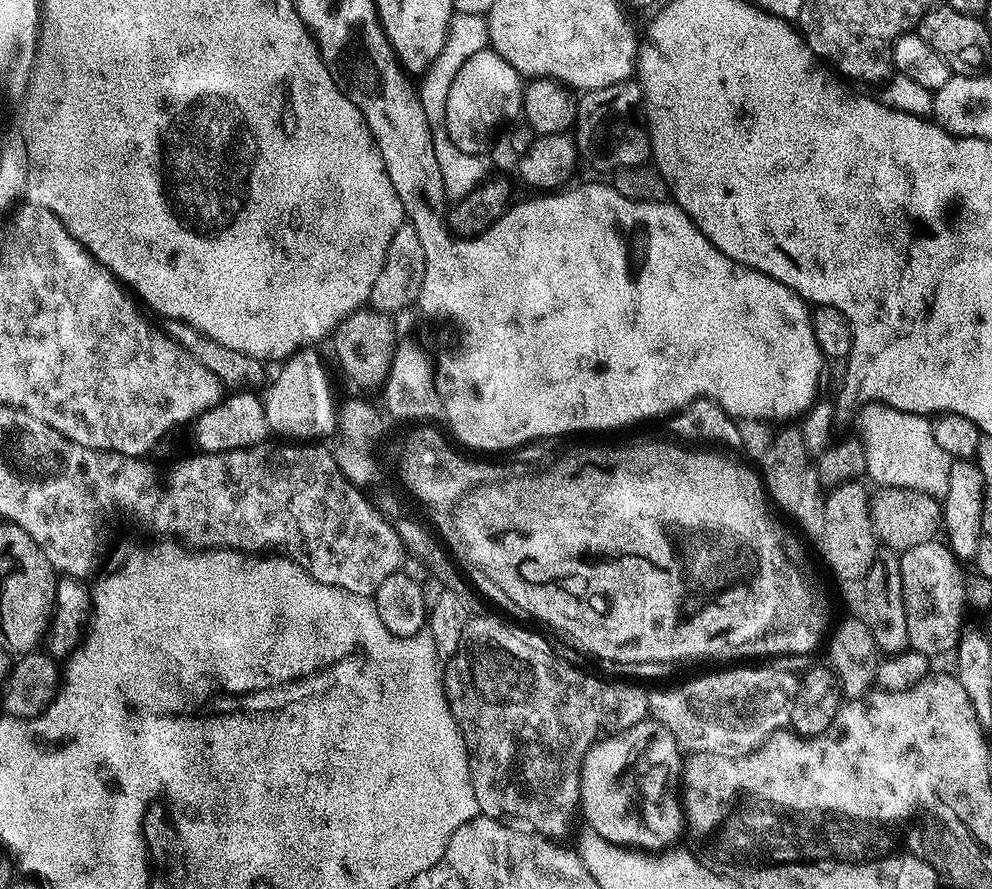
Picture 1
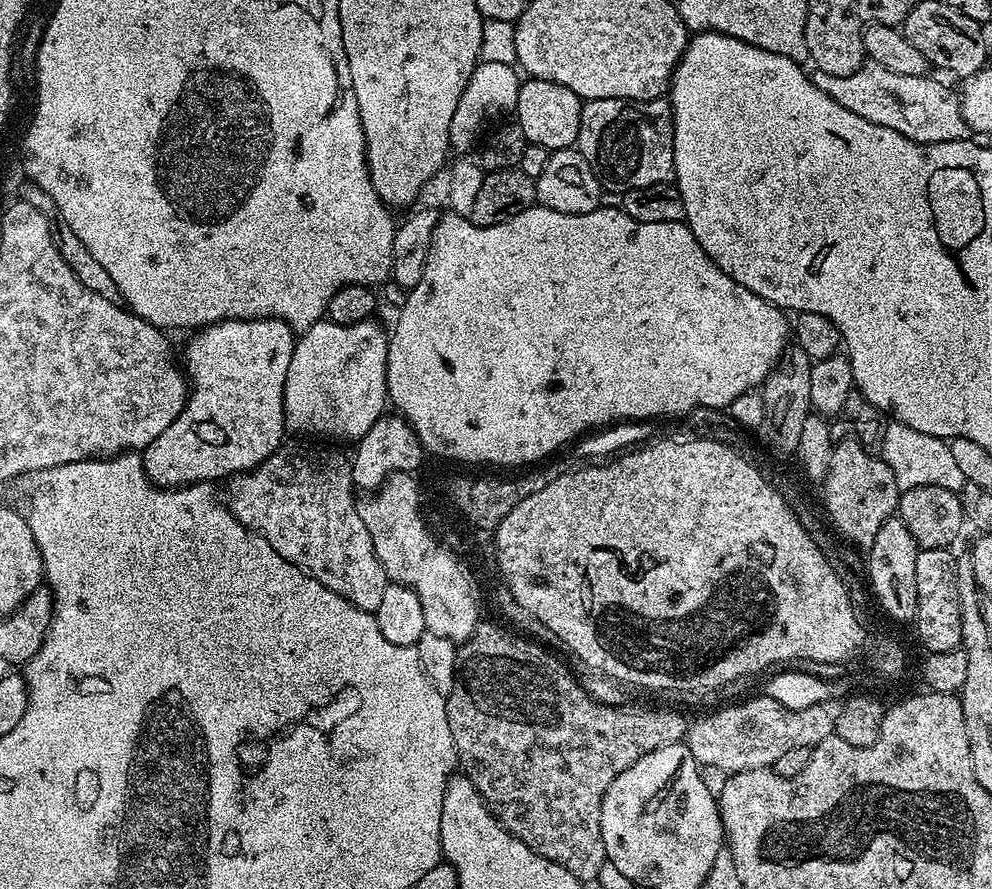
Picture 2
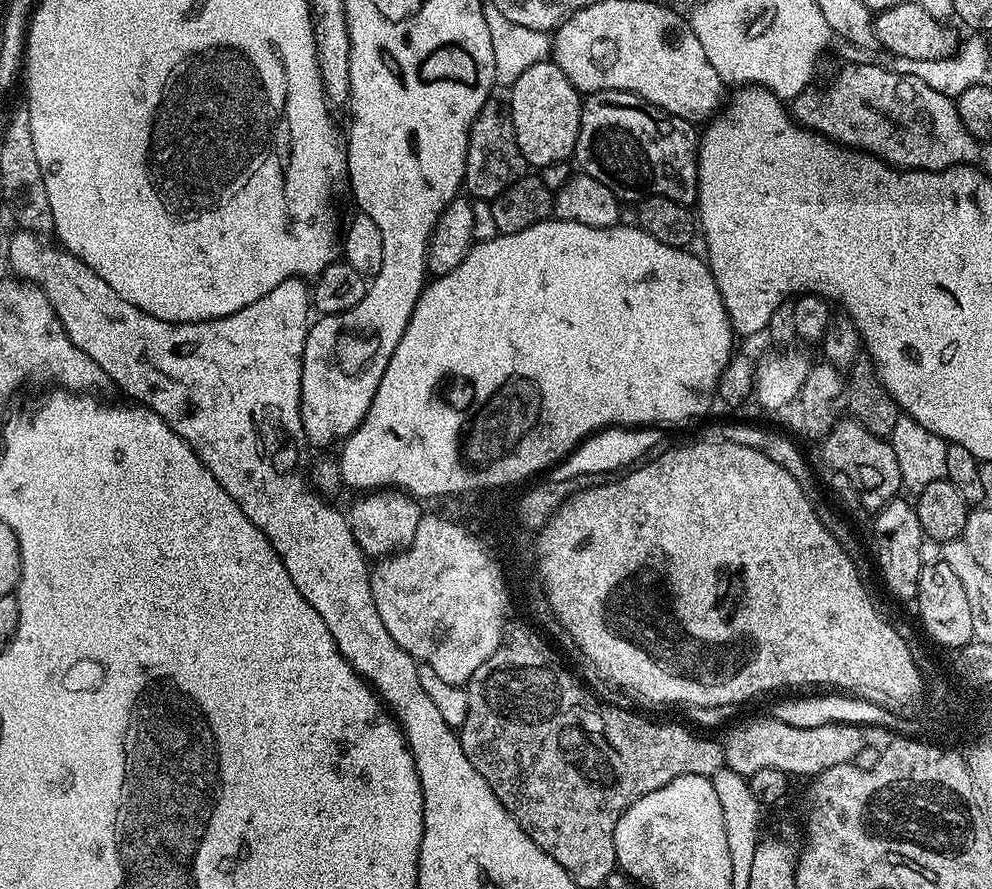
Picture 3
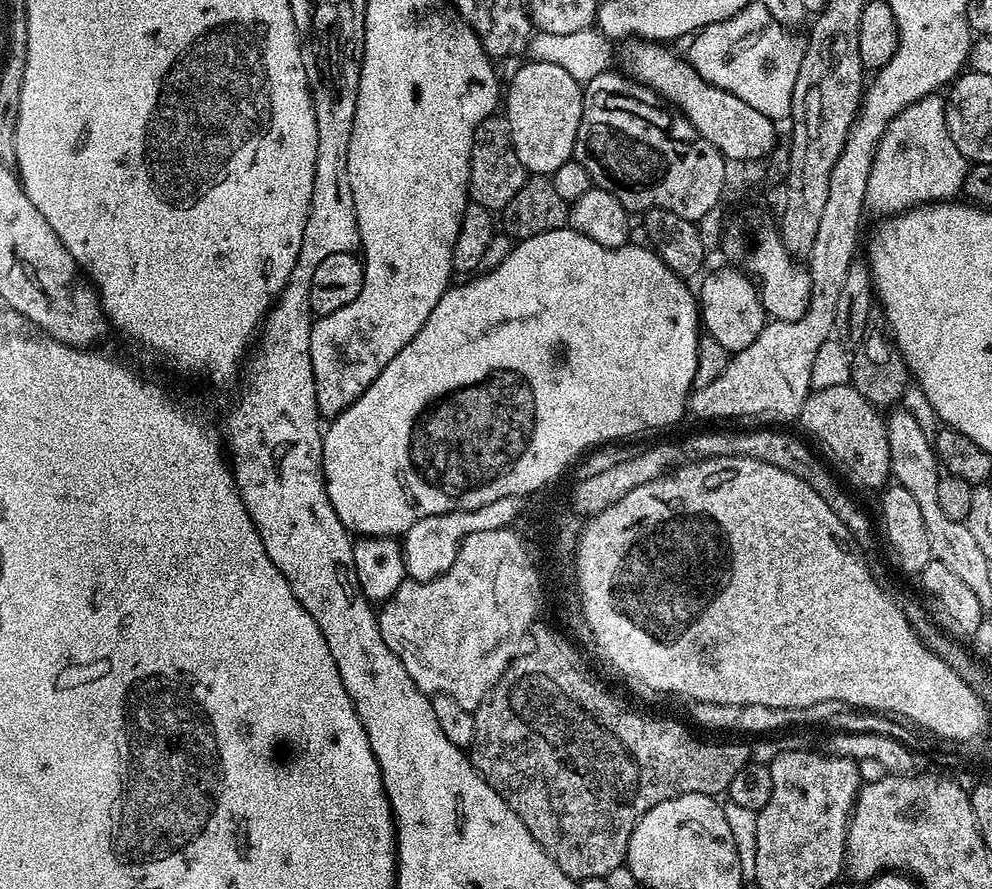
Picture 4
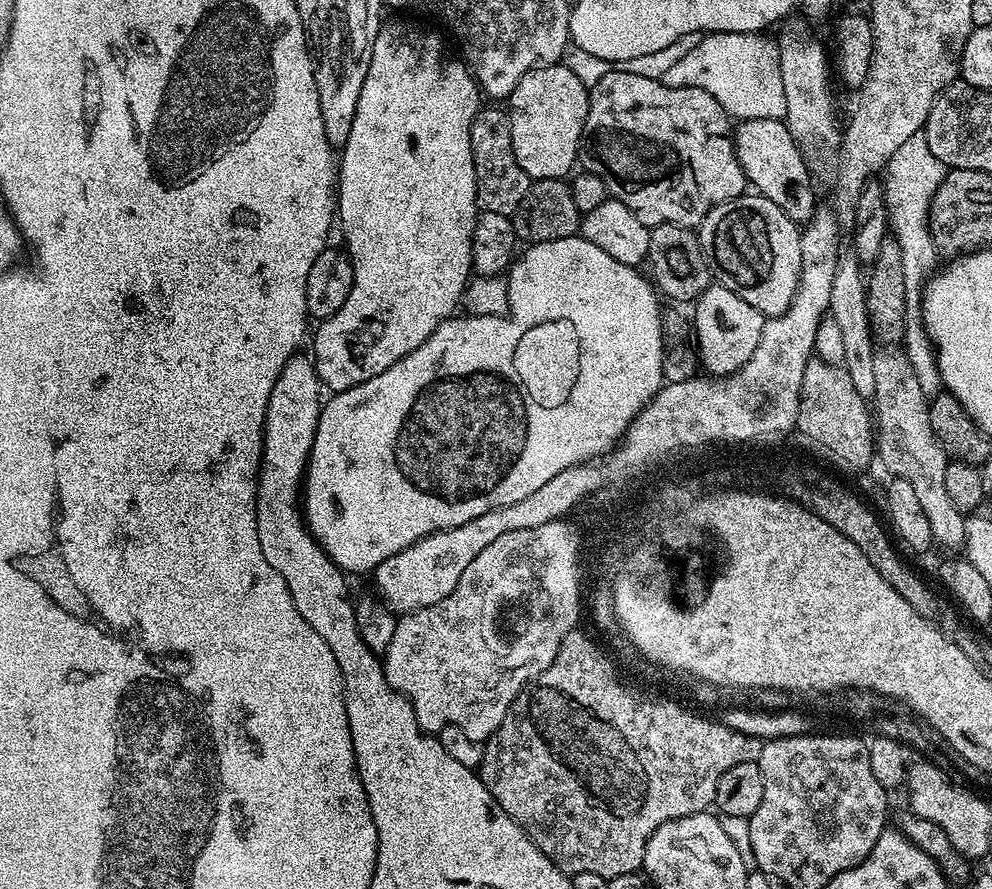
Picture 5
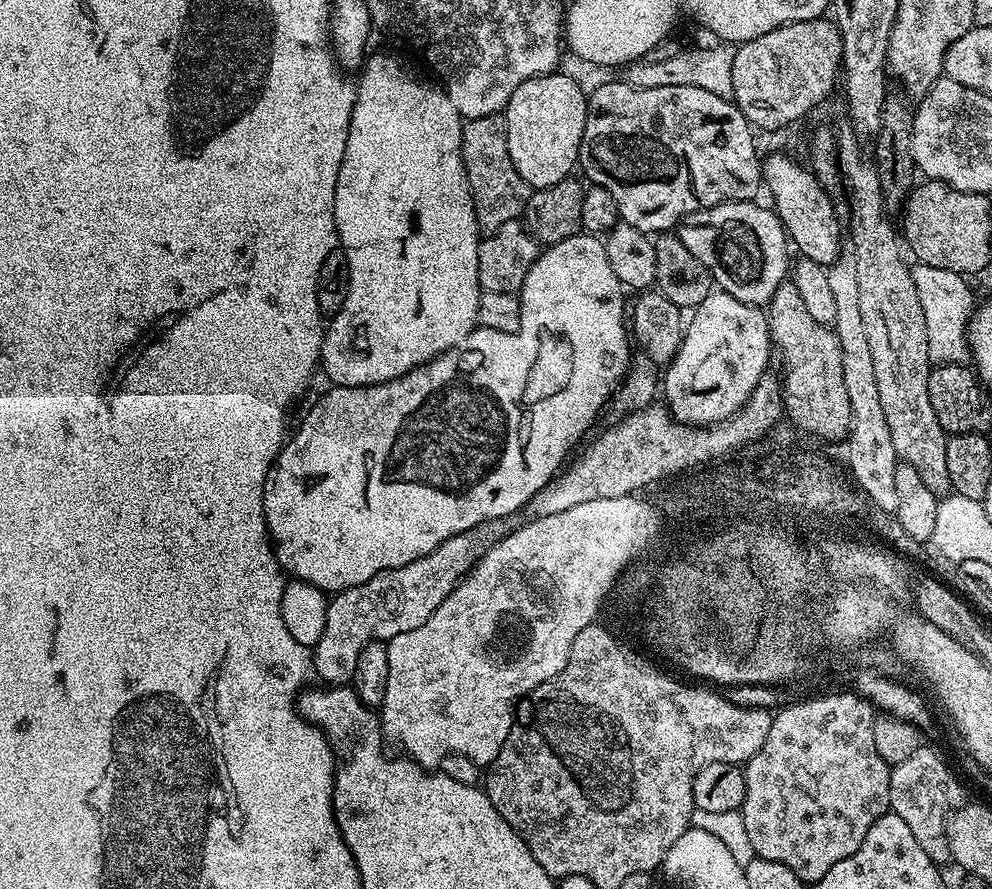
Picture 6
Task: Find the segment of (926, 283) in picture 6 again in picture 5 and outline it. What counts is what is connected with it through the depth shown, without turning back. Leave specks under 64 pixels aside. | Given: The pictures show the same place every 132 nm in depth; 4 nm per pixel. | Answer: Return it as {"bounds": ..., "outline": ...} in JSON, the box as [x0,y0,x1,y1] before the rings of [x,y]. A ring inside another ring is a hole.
{"bounds":[882,134,945,397],"outline":[[[917,134],[910,138],[890,158],[890,162],[882,173],[882,183],[884,187],[885,206],[888,211],[888,226],[891,235],[896,237],[898,250],[902,250],[902,270],[906,274],[906,318],[904,319],[904,339],[902,347],[906,358],[910,358],[910,366],[914,370],[918,386],[922,389],[922,394],[926,397],[933,397],[942,391],[940,383],[940,371],[936,361],[936,347],[932,344],[932,339],[928,337],[927,330],[924,329],[924,317],[920,314],[920,302],[924,295],[924,285],[929,279],[930,271],[928,267],[938,259],[936,248],[932,244],[932,235],[928,229],[928,215],[930,214],[930,202],[944,181],[945,166],[934,154],[930,154],[930,146],[926,142],[923,134]]]}

